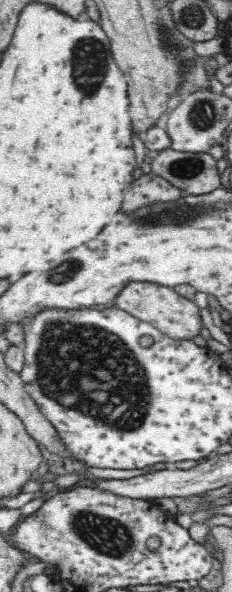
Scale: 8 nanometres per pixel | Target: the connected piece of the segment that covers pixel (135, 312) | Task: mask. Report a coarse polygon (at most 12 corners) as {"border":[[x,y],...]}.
{"border":[[132,283],[115,305],[175,340],[202,329],[196,302]]}

